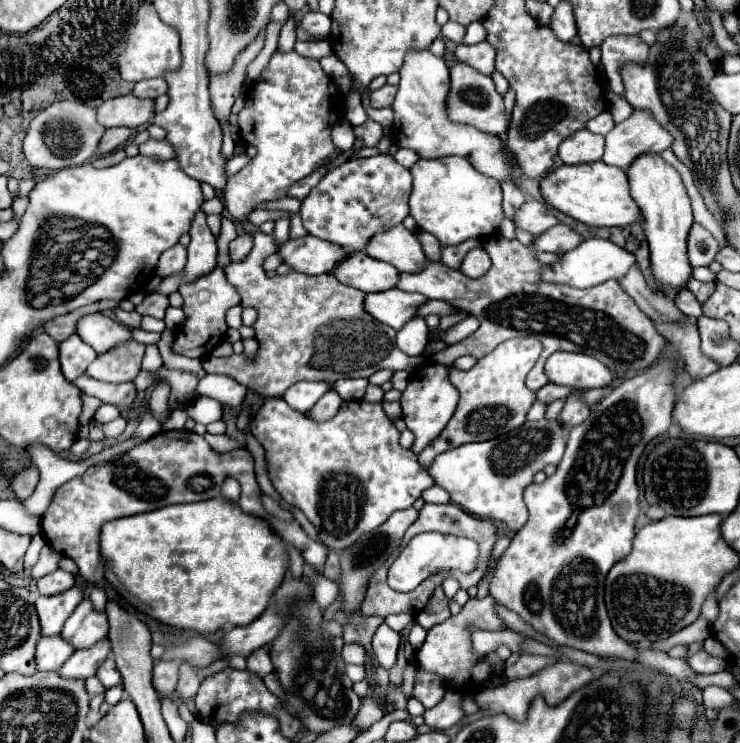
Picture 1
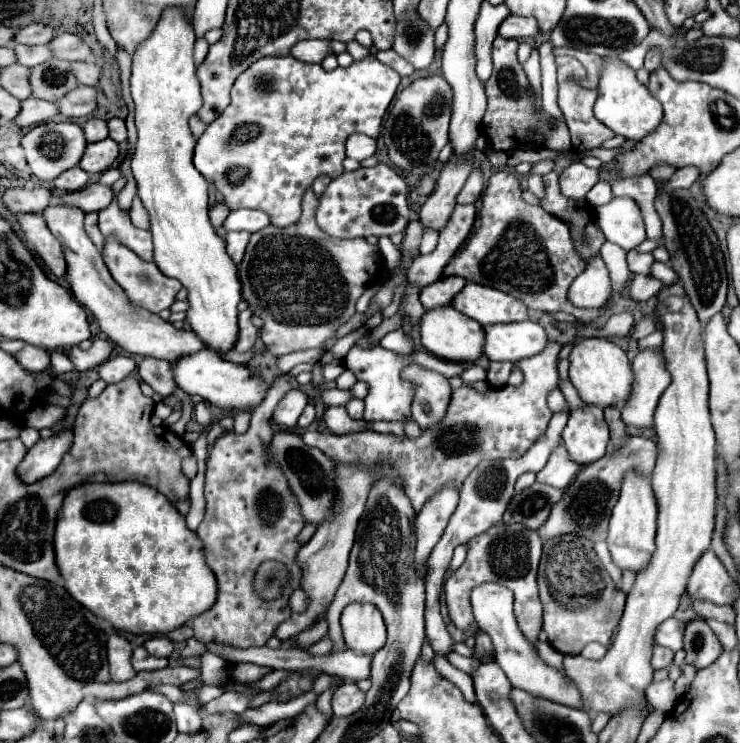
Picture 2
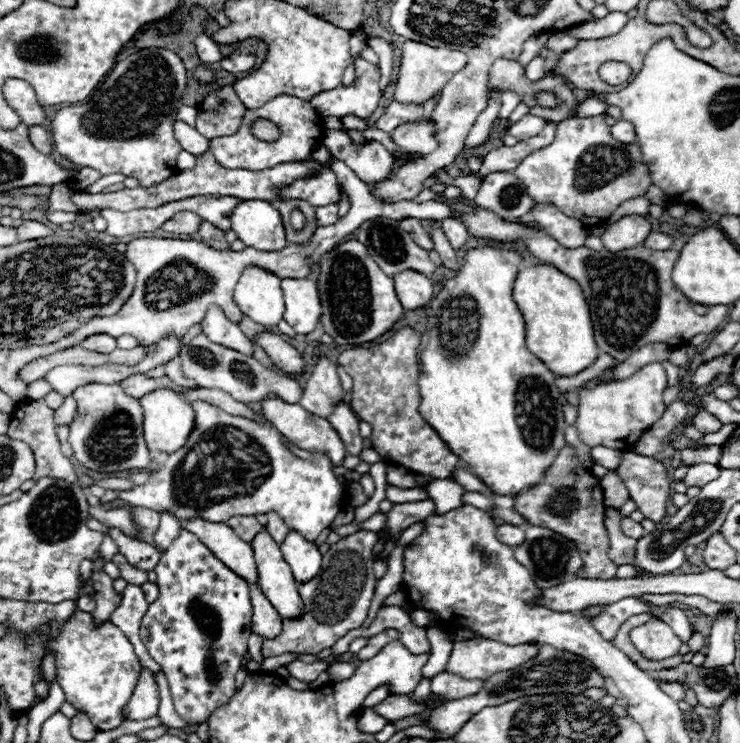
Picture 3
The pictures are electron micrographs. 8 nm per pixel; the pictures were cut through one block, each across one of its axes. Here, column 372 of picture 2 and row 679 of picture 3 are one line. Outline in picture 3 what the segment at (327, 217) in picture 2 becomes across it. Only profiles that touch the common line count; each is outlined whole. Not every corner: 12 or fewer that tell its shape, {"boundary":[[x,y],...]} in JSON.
{"boundary":[[184,530],[140,624],[176,712],[234,696],[248,584]]}

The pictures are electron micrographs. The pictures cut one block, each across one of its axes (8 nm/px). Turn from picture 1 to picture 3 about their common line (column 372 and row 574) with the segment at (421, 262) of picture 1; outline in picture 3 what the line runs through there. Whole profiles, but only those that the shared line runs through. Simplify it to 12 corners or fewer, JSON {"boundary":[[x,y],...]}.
{"boundary":[[188,520],[194,532],[248,584],[258,584],[252,546],[228,524]]}

